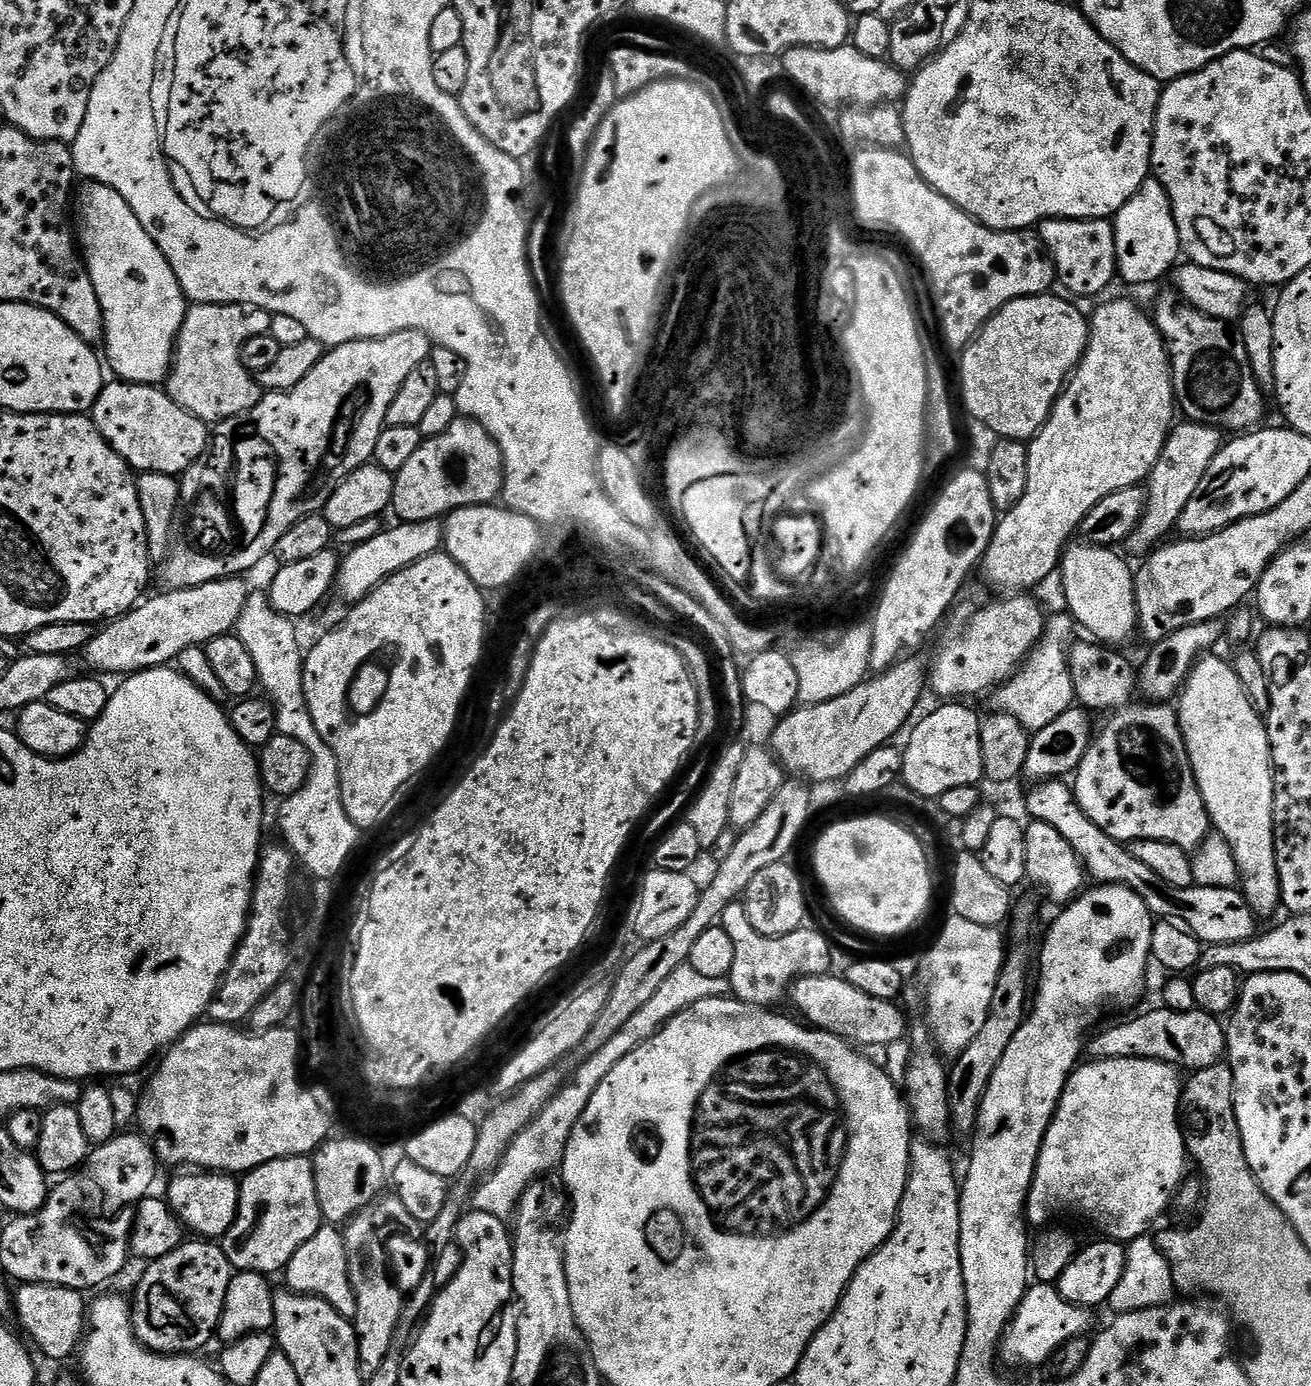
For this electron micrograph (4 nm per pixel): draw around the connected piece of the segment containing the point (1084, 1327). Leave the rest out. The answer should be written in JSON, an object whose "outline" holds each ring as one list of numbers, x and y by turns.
{"outline":[[1033,1283,1025,1292,1018,1310,1012,1315,1012,1321,1008,1323,1008,1329,1000,1339,998,1356,1010,1367,1016,1368,1020,1363,1029,1364,1030,1367,1039,1369,1062,1346,1062,1342,1070,1342,1070,1338,1088,1336,1088,1327,1092,1324,1093,1313,1089,1309,1066,1302,1062,1298,1059,1287]]}

